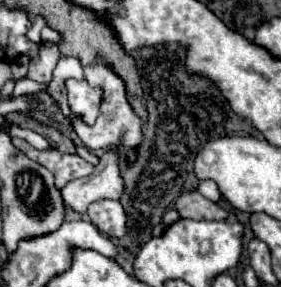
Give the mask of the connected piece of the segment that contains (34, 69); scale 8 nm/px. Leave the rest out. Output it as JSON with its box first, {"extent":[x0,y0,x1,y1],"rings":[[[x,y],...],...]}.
{"extent":[25,42,59,84],"rings":[[[43,42],[41,44],[41,54],[39,54],[37,60],[33,60],[29,64],[29,70],[27,70],[25,78],[31,78],[31,80],[35,80],[39,84],[49,84],[53,68],[57,66],[57,60],[59,60],[57,46],[49,44],[49,42]]]}

